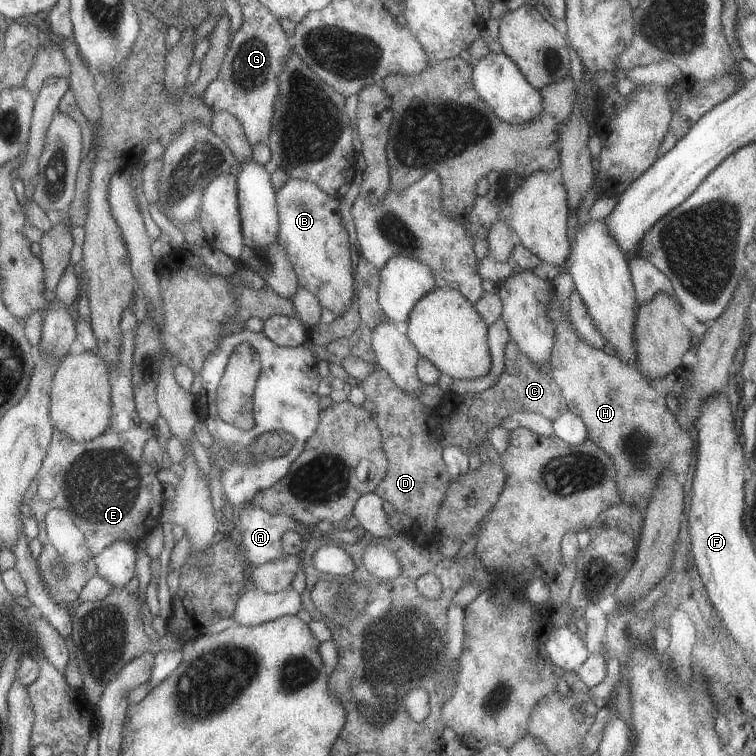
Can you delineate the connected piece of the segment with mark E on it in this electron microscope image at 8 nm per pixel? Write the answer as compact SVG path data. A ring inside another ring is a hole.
M132 304L125 308L122 312L119 330L121 330L121 338L119 338L119 362L115 366L108 366L107 374L109 374L111 412L110 420L107 428L87 442L75 442L71 438L67 438L63 432L54 430L51 435L49 446L47 447L46 455L43 457L41 468L35 474L35 478L31 479L30 488L25 490L21 496L22 504L27 505L33 513L32 517L37 522L39 542L44 546L41 549L41 554L36 560L39 576L41 576L47 594L53 602L57 604L65 604L73 606L76 604L78 594L81 592L85 582L97 573L96 566L89 558L87 562L81 564L73 564L70 567L57 556L57 552L48 547L49 540L43 529L43 520L46 512L53 508L61 508L67 510L70 518L79 532L85 538L87 550L92 557L97 556L106 546L117 541L127 541L131 544L136 544L145 538L160 522L160 514L164 505L164 496L162 495L161 483L155 477L156 470L152 466L145 464L143 460L143 446L149 438L155 436L155 427L152 424L147 424L139 418L135 410L133 391L131 384L131 368L132 368L132 352L134 349L135 326L137 319L133 314ZM53 564L66 568L67 573L63 578L57 579L53 574Z

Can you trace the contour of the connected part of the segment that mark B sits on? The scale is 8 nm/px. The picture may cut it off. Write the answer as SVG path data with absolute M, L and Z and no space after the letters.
M291 179L275 191L279 218L277 243L296 274L299 288L309 290L333 316L341 316L354 301L354 280L349 262L349 242L338 199L327 196L308 180Z

